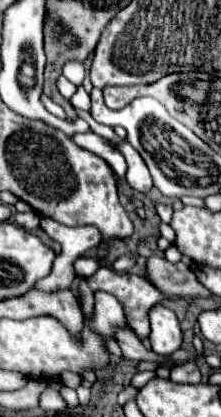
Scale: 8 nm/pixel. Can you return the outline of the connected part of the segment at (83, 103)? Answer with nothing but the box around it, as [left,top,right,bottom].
[70,85,91,112]

